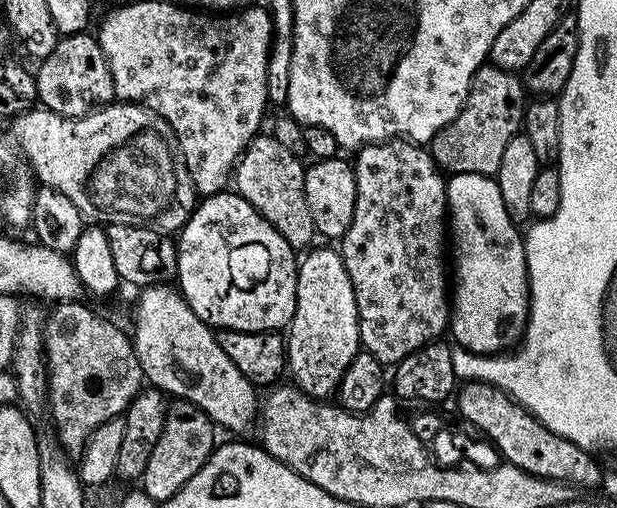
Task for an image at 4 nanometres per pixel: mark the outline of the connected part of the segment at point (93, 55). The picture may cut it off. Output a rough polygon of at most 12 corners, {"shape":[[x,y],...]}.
{"shape":[[95,34],[35,68],[39,106],[80,119],[116,99]]}

